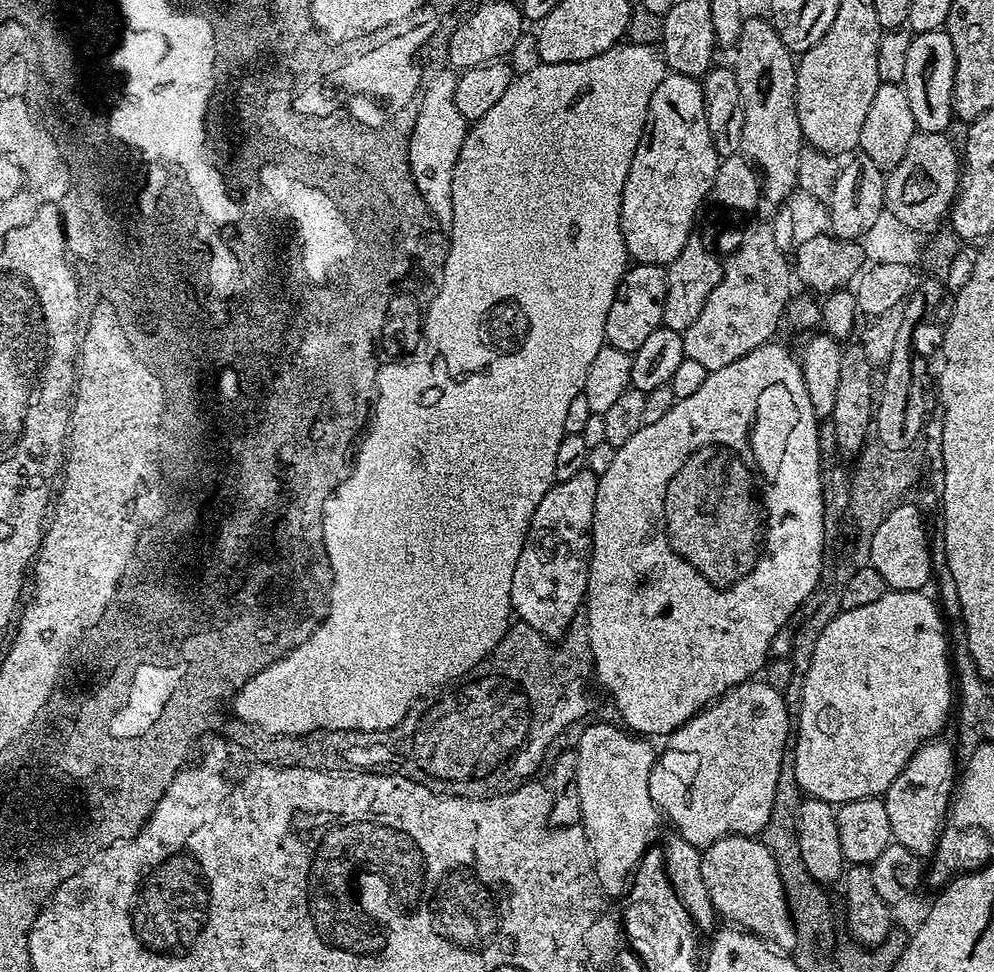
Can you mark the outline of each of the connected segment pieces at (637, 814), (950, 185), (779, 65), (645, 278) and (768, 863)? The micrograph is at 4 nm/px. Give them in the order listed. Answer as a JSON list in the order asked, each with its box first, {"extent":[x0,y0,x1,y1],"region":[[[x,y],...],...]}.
[{"extent":[574,724,658,897],"region":[[[592,724],[581,734],[580,745],[575,745],[574,748],[580,824],[588,839],[588,849],[592,852],[592,870],[599,891],[609,897],[619,897],[625,891],[640,859],[653,847],[655,840],[652,839],[656,836],[656,816],[658,817],[658,809],[650,798],[650,774],[652,765],[656,763],[657,753],[652,752],[648,745],[651,743],[647,739],[620,728],[615,728],[612,724]]]},{"extent":[884,130,962,234],"region":[[[918,130],[910,138],[902,161],[885,177],[884,209],[921,234],[932,234],[943,225],[960,188],[962,162],[947,136],[944,132]]]},{"extent":[734,15,806,221],"region":[[[750,15],[743,21],[741,36],[734,47],[736,64],[734,71],[738,78],[738,94],[742,94],[742,142],[740,152],[752,161],[762,177],[762,195],[756,204],[759,219],[771,221],[777,211],[785,207],[786,201],[793,192],[797,191],[798,156],[806,141],[798,126],[796,113],[796,66],[793,53],[782,42],[771,19]]]},{"extent":[604,263,667,353],"region":[[[633,263],[625,271],[616,287],[614,302],[610,302],[610,314],[606,314],[604,339],[611,347],[634,353],[656,328],[663,325],[667,281],[665,269],[659,264]]]},{"extent":[700,834,796,952],"region":[[[746,834],[724,836],[703,849],[700,869],[717,915],[767,940],[781,951],[790,952],[795,949],[796,928],[788,908],[788,899],[785,898],[781,876],[773,855],[761,839]]]}]

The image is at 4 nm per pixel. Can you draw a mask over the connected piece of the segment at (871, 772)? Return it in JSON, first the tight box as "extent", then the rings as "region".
{"extent":[794,590,954,806],"region":[[[889,590],[878,602],[870,602],[870,606],[858,606],[849,612],[841,611],[833,621],[821,632],[814,646],[813,662],[809,672],[804,675],[804,693],[801,696],[800,733],[795,733],[794,747],[797,750],[797,778],[801,793],[814,800],[825,800],[827,804],[839,806],[855,800],[866,800],[879,797],[898,778],[898,774],[906,766],[906,762],[925,742],[939,737],[954,708],[954,672],[950,667],[950,640],[944,637],[944,624],[940,621],[941,609],[937,601],[919,592],[897,592]]]}

